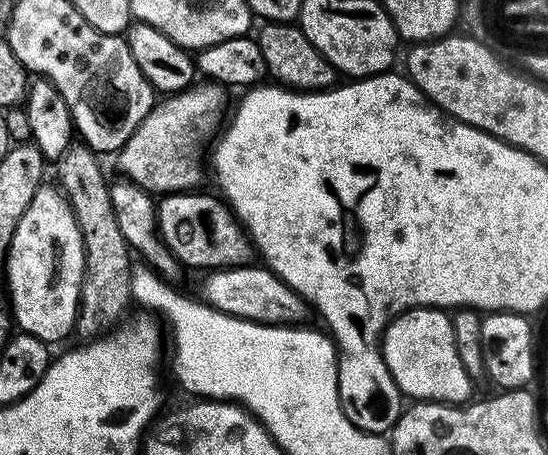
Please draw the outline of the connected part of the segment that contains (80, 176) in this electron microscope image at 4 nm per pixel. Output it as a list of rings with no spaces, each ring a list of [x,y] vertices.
[[[79,143],[72,146],[56,164],[61,179],[60,186],[69,198],[85,239],[86,272],[75,326],[76,334],[80,334],[83,339],[98,336],[116,324],[115,321],[133,299],[133,277],[129,265],[131,250],[118,226],[117,216],[114,215],[110,201],[109,185],[97,160],[99,159],[94,150]]]

